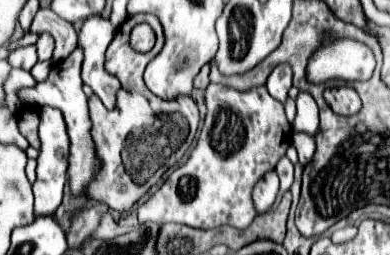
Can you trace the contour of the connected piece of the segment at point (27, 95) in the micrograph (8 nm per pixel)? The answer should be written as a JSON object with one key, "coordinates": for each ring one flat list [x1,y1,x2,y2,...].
{"coordinates":[[75,49,67,59,59,61,49,77,43,83,37,83,31,89,19,89,17,95,21,101,31,103,31,105,49,105,49,107,57,107,67,123,67,131,69,131,69,139,71,139,71,155,69,155,69,183,71,183,71,191,75,195,85,195,85,187,89,183,89,179,93,179,93,175,99,169,99,161,95,155,95,147,91,141,91,119,89,119,89,107,87,107,87,97,83,93,83,81,81,81,81,61,83,61,83,51]]}

